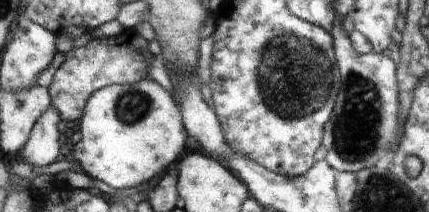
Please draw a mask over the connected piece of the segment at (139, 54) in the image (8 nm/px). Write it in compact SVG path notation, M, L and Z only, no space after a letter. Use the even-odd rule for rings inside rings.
M124 29L118 35L90 39L84 46L66 52L64 62L46 88L51 97L50 104L59 111L63 122L79 120L84 114L83 106L87 106L92 94L107 85L132 85L143 79L151 79L148 68L154 55L147 45L148 40L137 31Z

